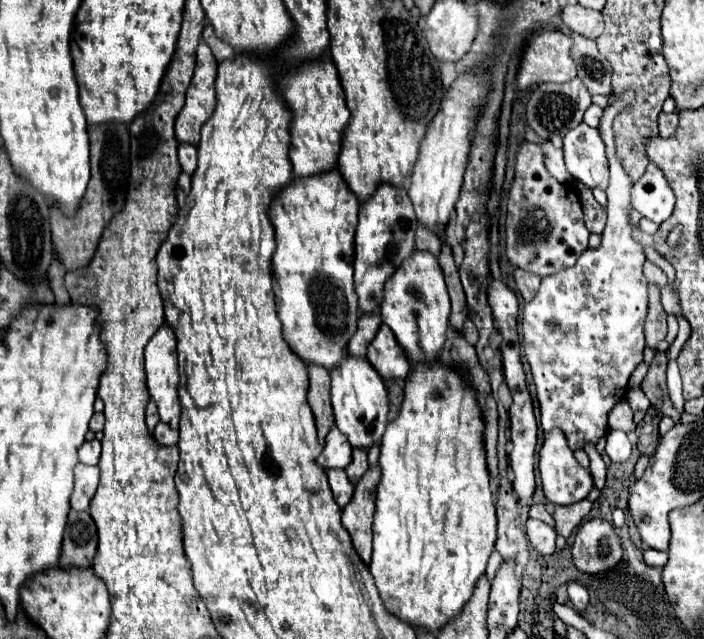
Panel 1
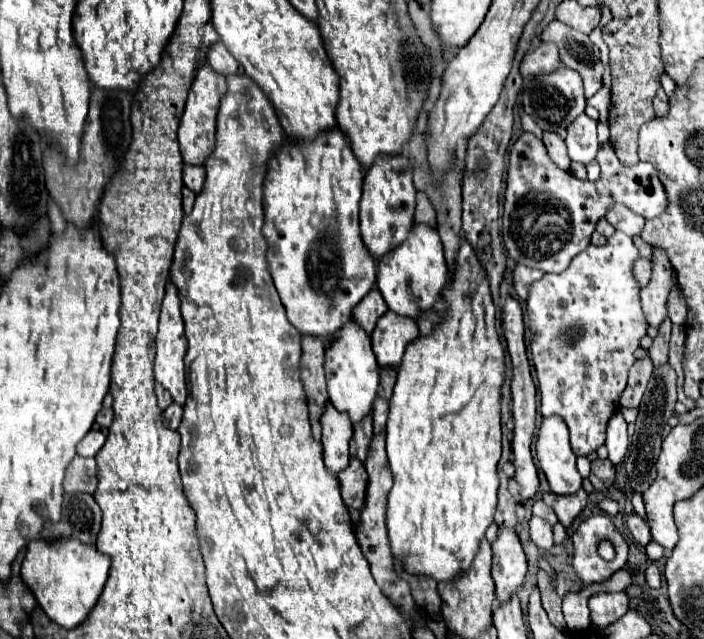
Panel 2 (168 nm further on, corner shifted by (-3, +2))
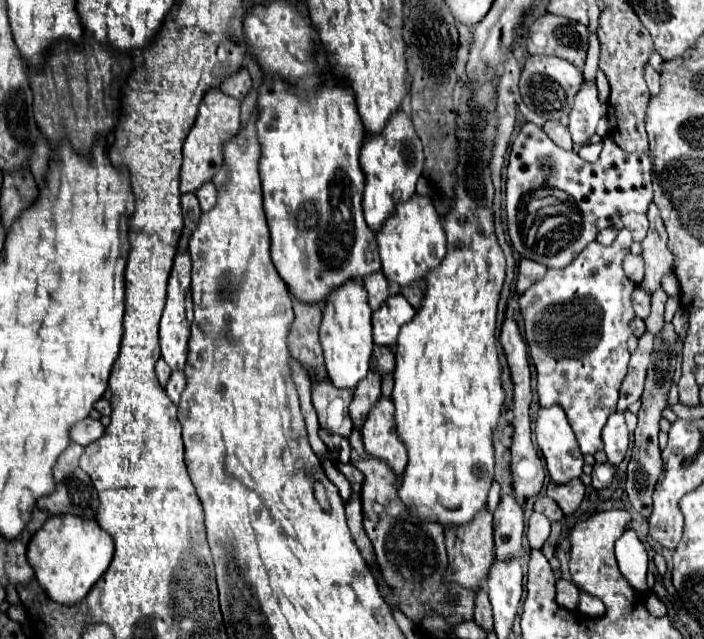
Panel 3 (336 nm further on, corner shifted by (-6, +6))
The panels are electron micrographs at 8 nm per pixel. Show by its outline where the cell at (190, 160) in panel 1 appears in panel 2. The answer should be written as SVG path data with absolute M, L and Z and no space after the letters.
M183 166L183 184L199 194L203 190L203 182L205 182L205 168L203 166Z

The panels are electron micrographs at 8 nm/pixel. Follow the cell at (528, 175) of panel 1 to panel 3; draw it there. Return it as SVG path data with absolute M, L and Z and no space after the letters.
M530 122L522 126L516 140L512 142L506 180L506 222L512 248L524 258L542 262L548 268L564 268L596 238L602 226L612 226L628 212L646 212L650 202L652 162L648 154L626 154L608 136L604 138L602 154L594 164L582 160L574 150L568 152L558 148L542 128Z

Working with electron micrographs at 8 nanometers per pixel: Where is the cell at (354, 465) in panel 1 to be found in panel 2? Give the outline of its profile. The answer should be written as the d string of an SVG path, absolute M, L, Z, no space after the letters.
M367 414L361 422L353 424L355 432L353 432L353 438L351 438L351 456L353 458L359 458L361 462L365 462L367 458L367 446L369 446L369 440L373 436L373 416Z

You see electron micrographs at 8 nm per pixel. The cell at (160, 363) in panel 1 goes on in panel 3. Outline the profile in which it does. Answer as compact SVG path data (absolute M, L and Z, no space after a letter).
M180 250L174 258L172 274L168 280L168 298L166 308L160 320L160 348L162 358L172 370L184 370L186 356L188 356L188 338L190 338L190 324L192 324L192 294L190 294L190 270L192 262L186 250Z

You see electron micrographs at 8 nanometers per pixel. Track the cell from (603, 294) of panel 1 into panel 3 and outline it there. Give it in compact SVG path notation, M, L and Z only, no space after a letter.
M626 228L618 232L618 238L610 246L602 246L594 240L574 258L572 264L562 270L548 270L542 280L538 280L520 296L524 336L536 366L536 390L540 406L548 408L558 404L564 408L582 454L596 454L604 448L602 428L608 416L616 410L620 384L626 376L626 366L630 360L626 340L632 336L630 324L636 318L632 308L632 294L636 284L624 274L622 260L626 254L630 254L632 242L634 240L630 238L630 230Z

